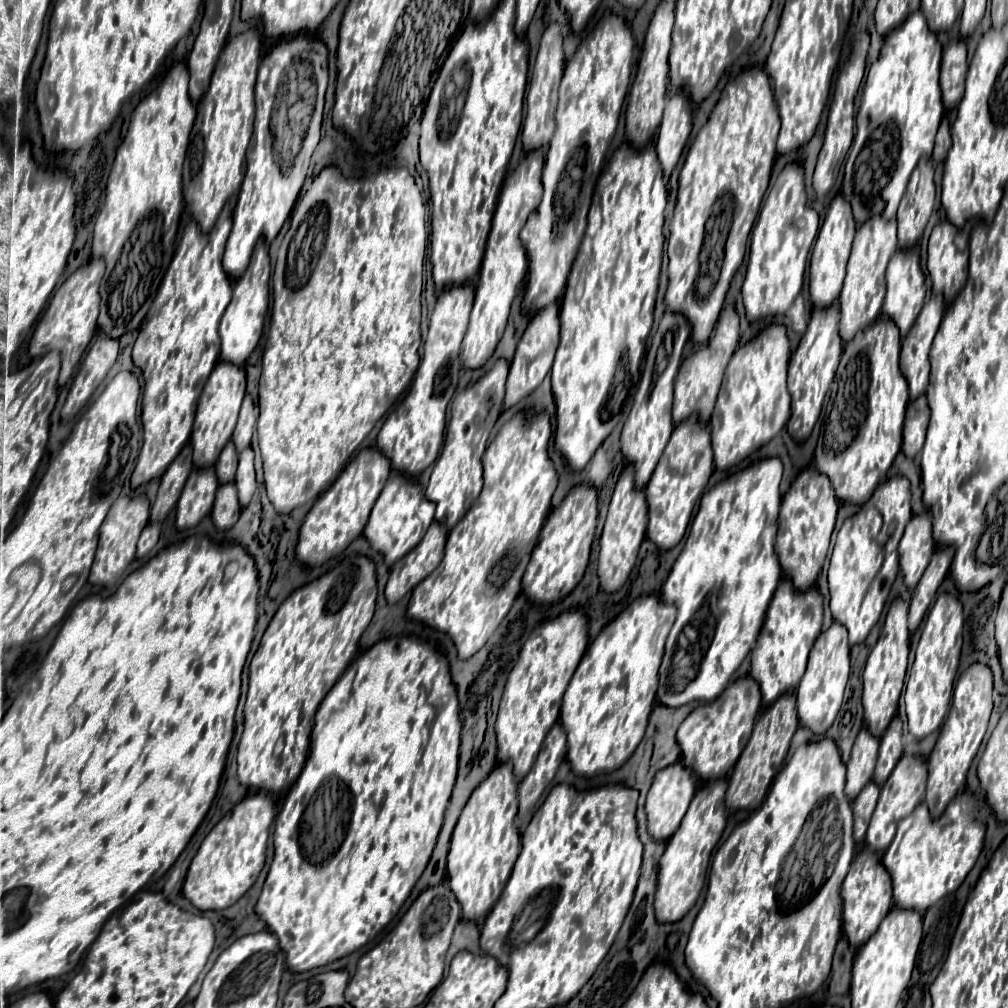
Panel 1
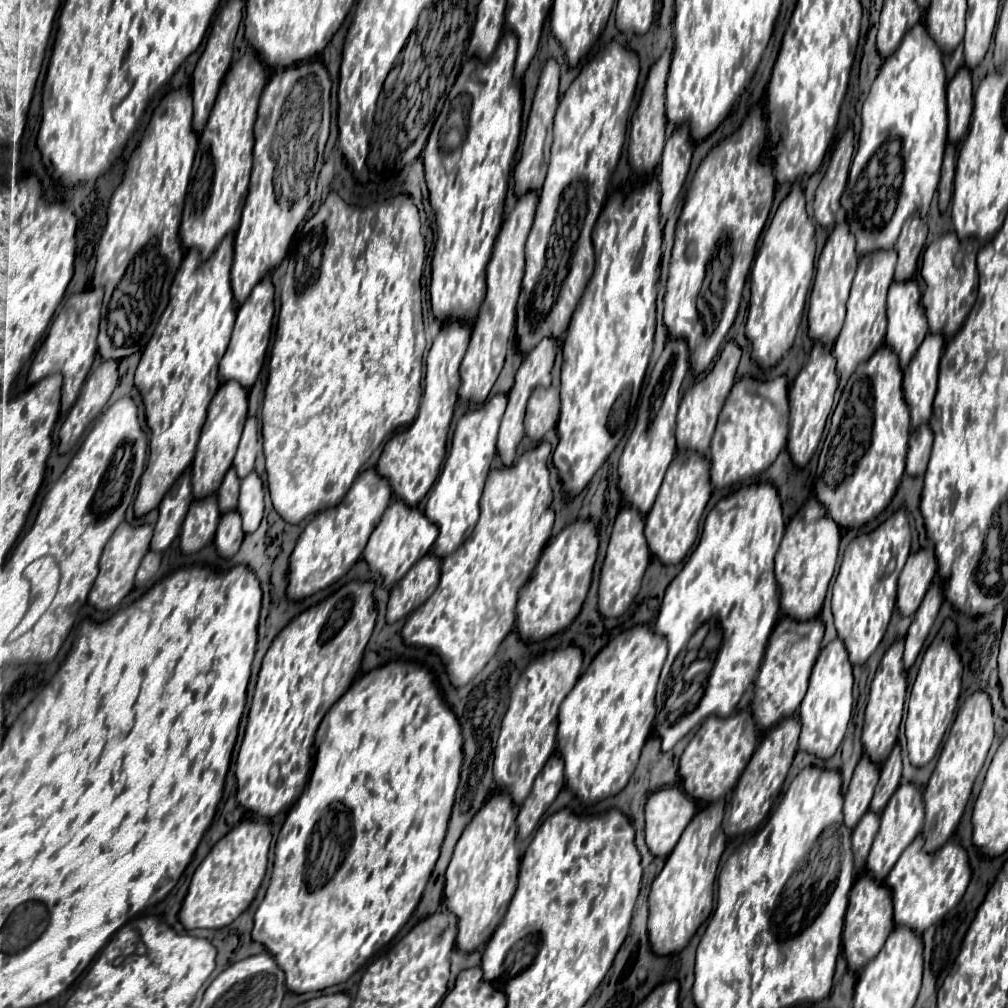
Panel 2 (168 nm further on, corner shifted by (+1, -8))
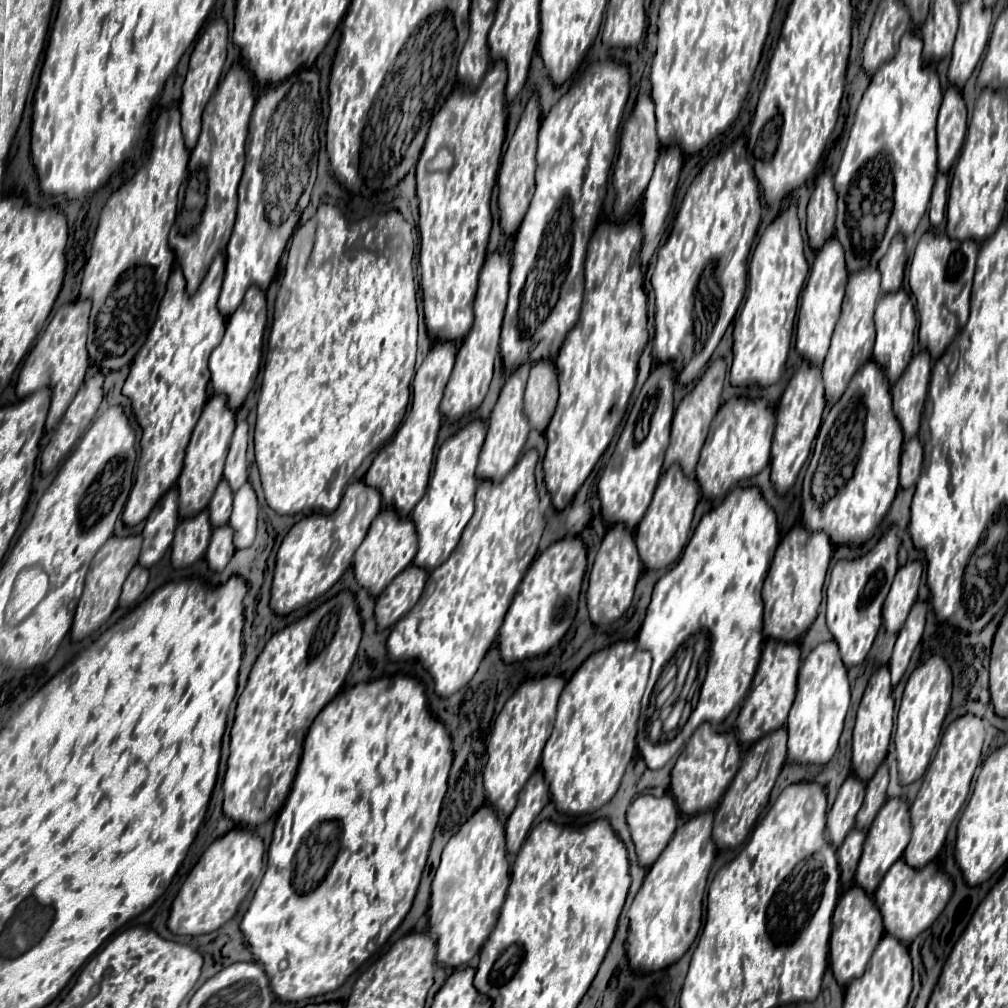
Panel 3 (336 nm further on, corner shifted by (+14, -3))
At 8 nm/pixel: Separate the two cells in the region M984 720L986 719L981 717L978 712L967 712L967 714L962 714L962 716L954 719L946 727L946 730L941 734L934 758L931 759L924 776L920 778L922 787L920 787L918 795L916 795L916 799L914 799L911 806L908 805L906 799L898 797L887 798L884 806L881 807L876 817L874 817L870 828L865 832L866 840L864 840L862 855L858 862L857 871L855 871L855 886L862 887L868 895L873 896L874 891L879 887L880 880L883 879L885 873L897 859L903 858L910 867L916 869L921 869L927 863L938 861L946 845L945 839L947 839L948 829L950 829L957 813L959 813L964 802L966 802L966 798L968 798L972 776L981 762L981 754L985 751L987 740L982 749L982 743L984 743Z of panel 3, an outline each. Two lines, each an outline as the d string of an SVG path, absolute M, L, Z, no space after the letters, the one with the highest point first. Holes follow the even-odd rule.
M967 712L954 719L942 732L936 754L926 768L924 776L920 778L922 787L909 806L912 832L903 859L910 867L921 869L927 863L938 861L944 851L948 829L968 798L972 776L981 762L981 754L985 751L987 740L982 749L984 720L986 719L978 712Z
M887 798L884 806L881 807L876 817L872 821L870 828L866 830L866 840L864 840L863 851L855 871L855 886L860 886L868 895L873 896L876 888L879 887L880 880L890 866L903 858L905 847L911 839L912 824L909 813L908 801L903 798Z

